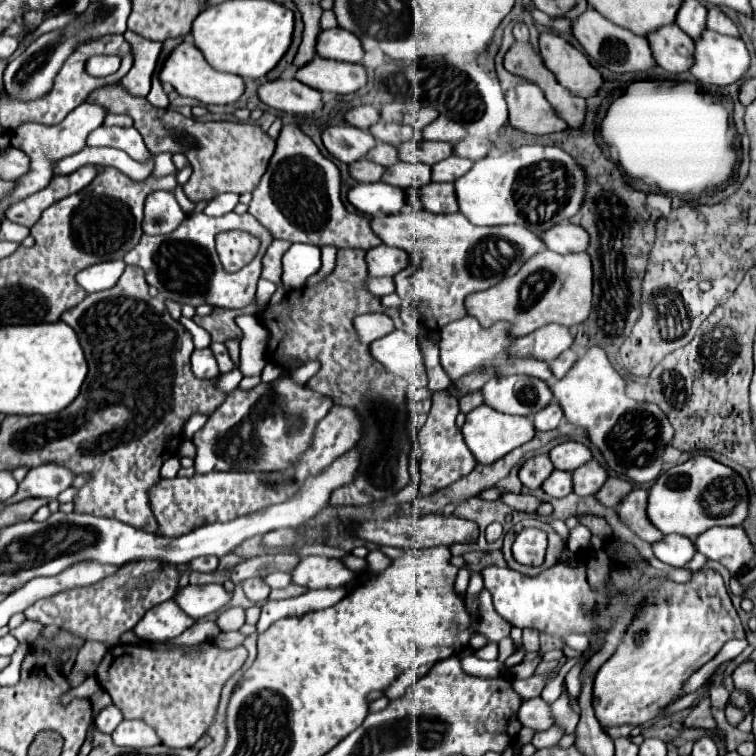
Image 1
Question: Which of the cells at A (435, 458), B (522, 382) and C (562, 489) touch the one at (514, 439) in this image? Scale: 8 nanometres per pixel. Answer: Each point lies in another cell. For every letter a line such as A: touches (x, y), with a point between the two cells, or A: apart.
A: touches (468, 447)
B: touches (506, 413)
C: apart

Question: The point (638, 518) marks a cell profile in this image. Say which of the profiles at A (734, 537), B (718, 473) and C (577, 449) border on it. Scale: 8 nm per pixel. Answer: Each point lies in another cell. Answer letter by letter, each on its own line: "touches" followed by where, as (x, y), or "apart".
A: apart
B: touches (648, 518)
C: apart

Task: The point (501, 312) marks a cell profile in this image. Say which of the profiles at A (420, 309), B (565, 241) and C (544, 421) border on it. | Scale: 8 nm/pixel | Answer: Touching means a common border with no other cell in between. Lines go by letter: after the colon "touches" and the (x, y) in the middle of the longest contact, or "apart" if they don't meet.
A: touches (499, 281)
B: touches (564, 253)
C: apart

